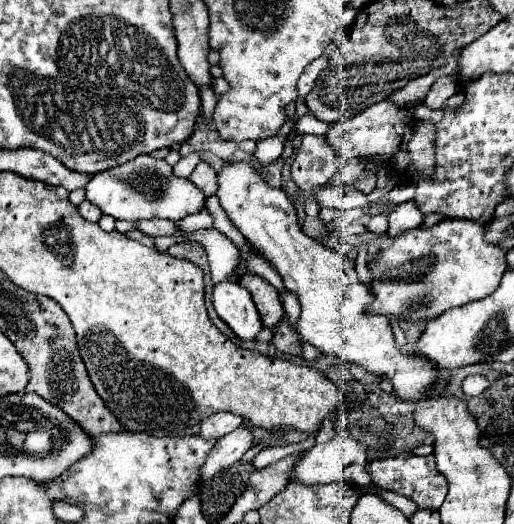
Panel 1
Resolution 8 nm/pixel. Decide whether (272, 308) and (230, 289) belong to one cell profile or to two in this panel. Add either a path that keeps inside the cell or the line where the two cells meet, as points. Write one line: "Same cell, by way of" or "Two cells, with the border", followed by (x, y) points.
Two cells, with the border (239, 279), (239, 282), (245, 288), (249, 289), (253, 302), (255, 303), (257, 310), (259, 311), (259, 316), (261, 317), (261, 322), (264, 327)

